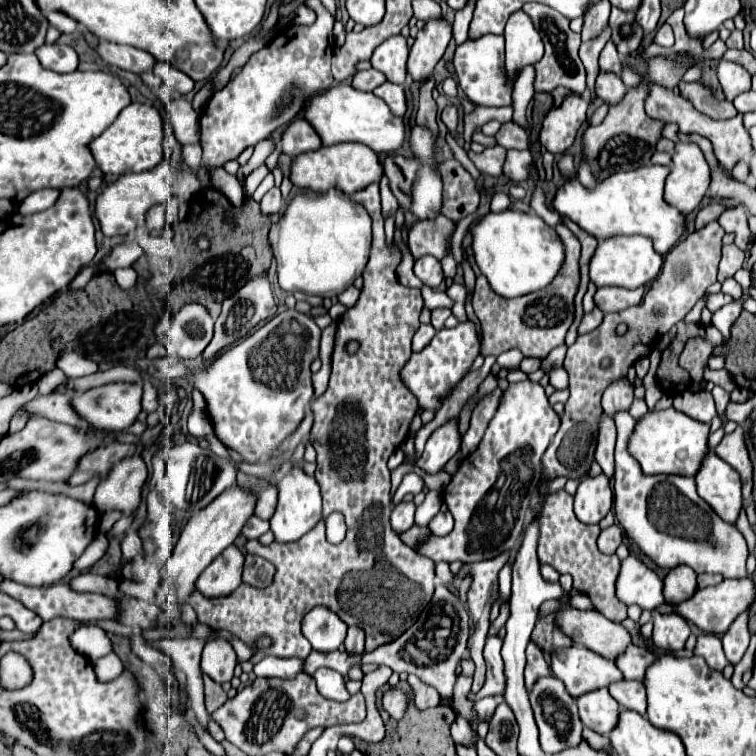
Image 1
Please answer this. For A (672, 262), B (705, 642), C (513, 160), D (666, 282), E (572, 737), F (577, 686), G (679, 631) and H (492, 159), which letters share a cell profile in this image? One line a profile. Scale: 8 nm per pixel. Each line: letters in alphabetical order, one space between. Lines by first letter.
A D
B
C
E
F
G
H

